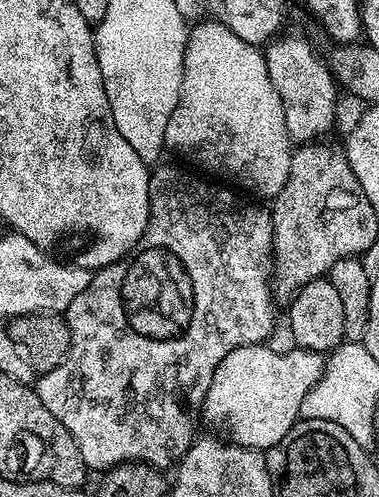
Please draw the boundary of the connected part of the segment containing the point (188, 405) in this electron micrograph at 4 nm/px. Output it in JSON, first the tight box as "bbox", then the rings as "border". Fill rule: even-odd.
{"bbox":[35,164,275,471],"border":[[[158,164],[158,165],[157,165],[157,166],[156,166],[156,168],[157,168],[157,167],[158,167],[158,169],[156,169],[156,168],[154,168],[154,169],[153,169],[153,170],[152,170],[152,172],[150,172],[150,175],[149,175],[149,222],[148,222],[148,223],[147,223],[147,227],[146,227],[146,228],[145,228],[145,234],[143,234],[143,235],[142,235],[142,236],[141,236],[141,238],[140,238],[140,239],[139,239],[139,243],[138,243],[138,244],[137,244],[137,246],[136,246],[136,248],[135,248],[135,249],[134,249],[134,251],[133,251],[133,252],[131,252],[131,253],[128,253],[128,255],[126,255],[126,256],[125,256],[125,258],[124,258],[124,259],[122,259],[122,261],[116,261],[116,262],[115,262],[115,263],[111,263],[111,264],[110,264],[110,265],[109,265],[109,266],[107,266],[107,268],[106,268],[106,269],[98,269],[98,270],[96,270],[96,272],[94,272],[94,273],[93,273],[93,278],[92,278],[92,279],[91,279],[91,283],[90,283],[90,284],[89,284],[89,286],[87,286],[87,287],[86,287],[86,289],[84,289],[84,290],[83,290],[83,291],[79,291],[79,295],[75,295],[75,299],[71,299],[71,303],[70,303],[70,304],[69,304],[69,308],[68,308],[68,310],[67,310],[67,320],[68,320],[68,323],[69,323],[69,334],[70,334],[70,335],[71,335],[71,343],[70,343],[70,344],[69,344],[69,355],[68,355],[68,357],[66,357],[66,358],[65,358],[65,360],[64,360],[64,361],[62,361],[62,362],[61,362],[61,364],[60,364],[60,365],[58,365],[58,366],[57,366],[57,368],[56,368],[56,369],[52,369],[52,370],[51,370],[51,371],[47,371],[47,372],[46,372],[46,373],[42,373],[42,374],[40,374],[40,376],[38,376],[38,377],[37,377],[37,378],[36,378],[36,381],[35,381],[35,392],[36,392],[36,394],[37,394],[37,398],[38,398],[38,399],[39,399],[39,400],[41,400],[41,402],[42,402],[42,403],[43,403],[43,407],[47,407],[47,411],[51,411],[51,415],[55,415],[55,419],[59,419],[59,423],[63,423],[63,427],[67,427],[67,431],[71,431],[71,435],[72,435],[72,436],[73,436],[73,438],[74,438],[74,439],[75,439],[75,443],[76,443],[76,444],[77,444],[77,446],[78,446],[78,447],[79,447],[79,455],[83,455],[83,463],[84,463],[84,464],[85,464],[85,467],[86,467],[86,470],[89,470],[89,471],[93,471],[93,469],[101,469],[101,470],[100,470],[100,471],[108,471],[108,470],[110,470],[110,469],[113,469],[113,468],[114,468],[114,467],[116,467],[116,465],[123,465],[123,464],[126,464],[126,463],[144,463],[144,464],[147,464],[147,465],[152,465],[152,466],[153,466],[153,468],[154,468],[154,469],[159,469],[159,470],[162,470],[162,471],[165,471],[165,470],[168,470],[168,468],[167,468],[167,467],[168,467],[168,465],[169,465],[169,464],[171,464],[171,465],[170,465],[170,466],[172,466],[172,465],[173,465],[173,464],[174,464],[174,463],[177,463],[177,462],[180,462],[180,459],[181,459],[181,456],[183,456],[183,454],[185,454],[185,452],[187,452],[187,451],[188,451],[188,449],[189,449],[189,448],[191,448],[191,447],[192,447],[192,445],[193,445],[193,443],[194,443],[194,440],[195,440],[195,434],[196,434],[196,433],[197,433],[197,432],[198,432],[198,430],[197,430],[197,431],[196,431],[196,429],[197,429],[197,417],[198,417],[198,421],[199,421],[199,414],[200,414],[200,413],[201,413],[201,412],[202,412],[202,409],[203,409],[203,406],[204,406],[204,404],[205,404],[205,396],[206,396],[206,395],[207,395],[207,387],[211,387],[211,379],[212,379],[212,378],[213,378],[213,376],[214,376],[214,375],[215,375],[215,367],[219,367],[219,363],[220,363],[220,362],[221,362],[221,360],[223,360],[223,358],[225,358],[225,357],[226,357],[226,356],[227,356],[227,355],[231,355],[231,351],[235,351],[235,350],[236,350],[236,349],[238,349],[238,348],[239,348],[239,347],[247,347],[247,346],[248,346],[248,345],[260,345],[260,344],[262,344],[262,343],[265,343],[265,342],[268,342],[268,341],[269,341],[269,340],[270,340],[270,338],[269,338],[269,336],[271,336],[271,335],[272,335],[272,333],[273,333],[273,305],[274,305],[274,306],[275,306],[275,298],[274,298],[274,296],[273,296],[273,291],[272,291],[272,288],[271,288],[271,278],[272,278],[272,276],[273,276],[273,214],[272,214],[272,212],[270,212],[270,210],[269,210],[269,209],[268,209],[268,208],[266,208],[266,206],[265,206],[265,209],[264,209],[264,207],[263,207],[263,206],[261,206],[261,205],[252,205],[252,203],[251,203],[251,202],[249,202],[249,201],[244,201],[244,199],[245,199],[245,200],[249,200],[249,199],[246,199],[246,198],[245,198],[245,197],[244,197],[244,196],[242,196],[242,194],[241,194],[241,193],[240,193],[240,192],[237,192],[237,191],[234,191],[234,190],[233,190],[233,189],[232,189],[232,188],[229,188],[229,189],[230,189],[230,190],[229,190],[229,189],[224,189],[224,187],[223,187],[223,186],[221,186],[221,185],[212,185],[212,183],[211,183],[211,182],[209,182],[209,181],[204,181],[204,179],[205,179],[205,180],[209,180],[209,179],[206,179],[206,178],[205,178],[205,177],[204,177],[204,176],[201,176],[201,177],[202,177],[202,178],[201,178],[201,177],[196,177],[196,175],[195,175],[195,174],[193,174],[193,173],[188,173],[188,171],[187,171],[187,170],[185,170],[185,169],[176,169],[176,167],[175,167],[175,166],[173,166],[173,165],[161,165],[161,166],[160,166],[160,165],[161,165],[161,164]]]}

